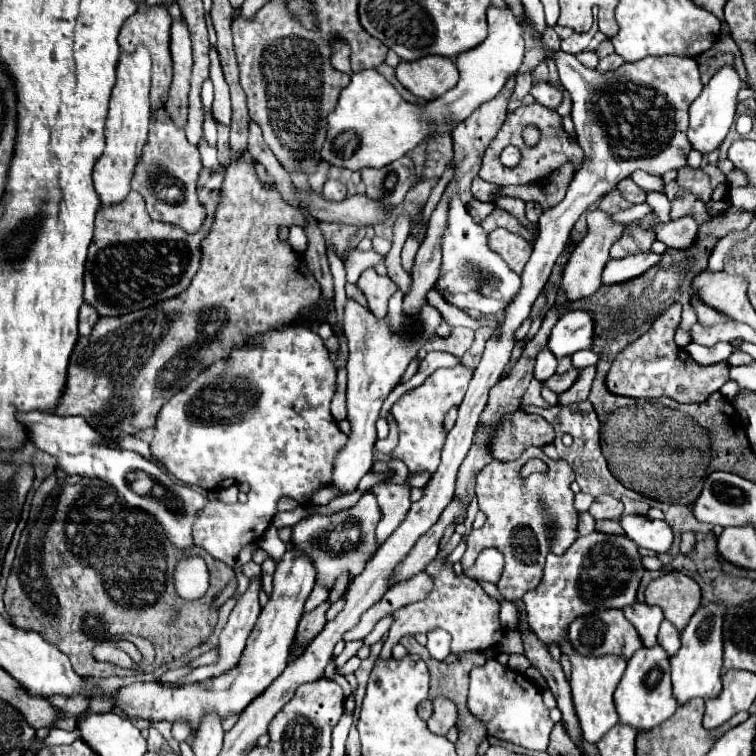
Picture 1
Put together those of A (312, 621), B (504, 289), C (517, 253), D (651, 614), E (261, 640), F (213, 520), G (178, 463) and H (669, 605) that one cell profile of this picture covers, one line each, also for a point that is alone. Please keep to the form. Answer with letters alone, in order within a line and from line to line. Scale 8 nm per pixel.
A
B
C
D
E
F G
H

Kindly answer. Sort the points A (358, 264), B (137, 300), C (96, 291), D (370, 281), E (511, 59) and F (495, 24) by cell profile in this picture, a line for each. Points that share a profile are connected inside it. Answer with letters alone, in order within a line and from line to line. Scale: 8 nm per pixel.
A
B C
D
E F

